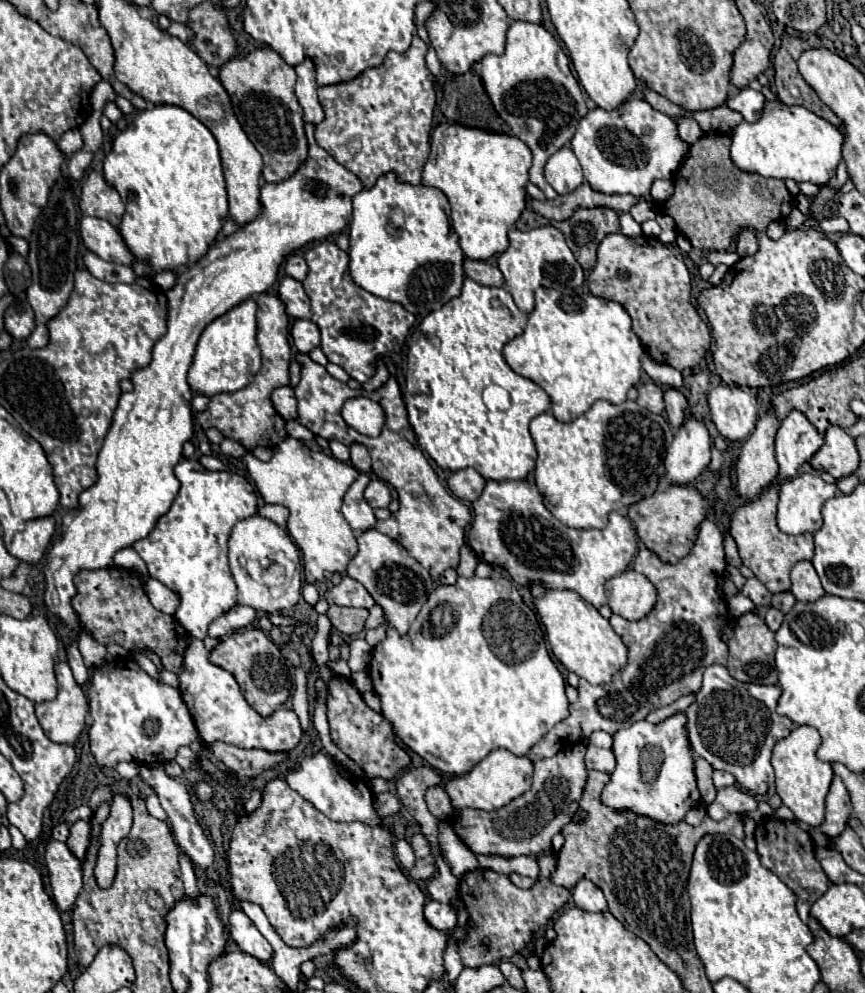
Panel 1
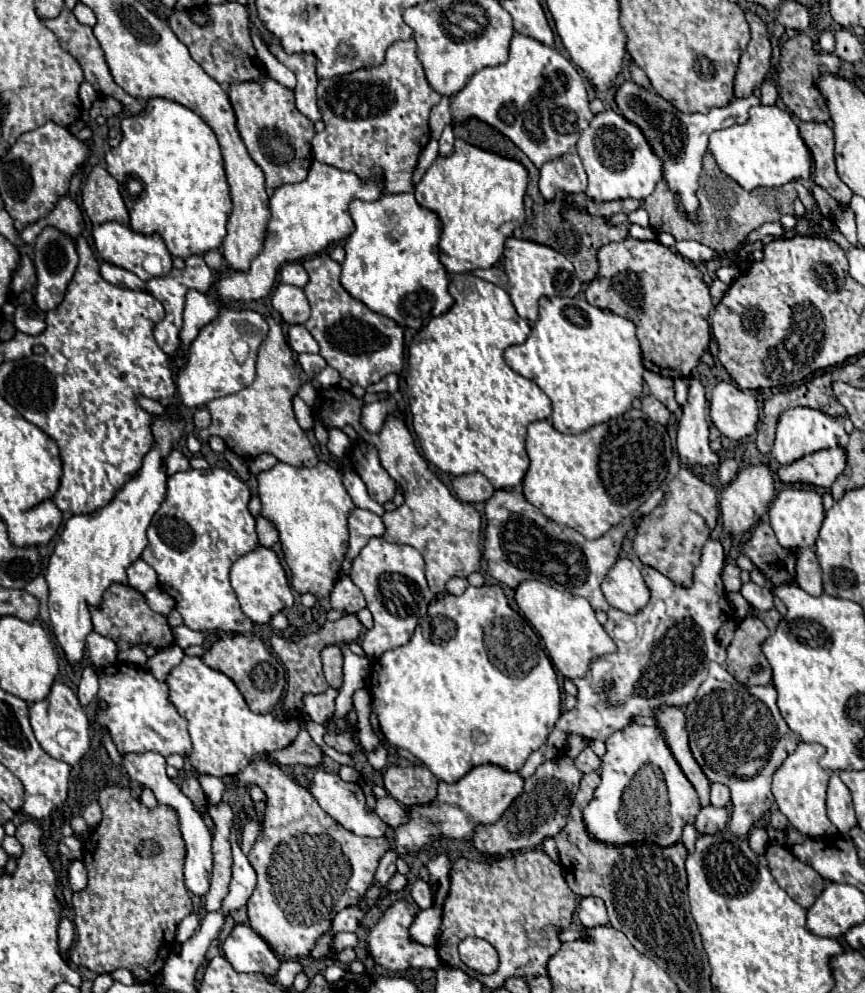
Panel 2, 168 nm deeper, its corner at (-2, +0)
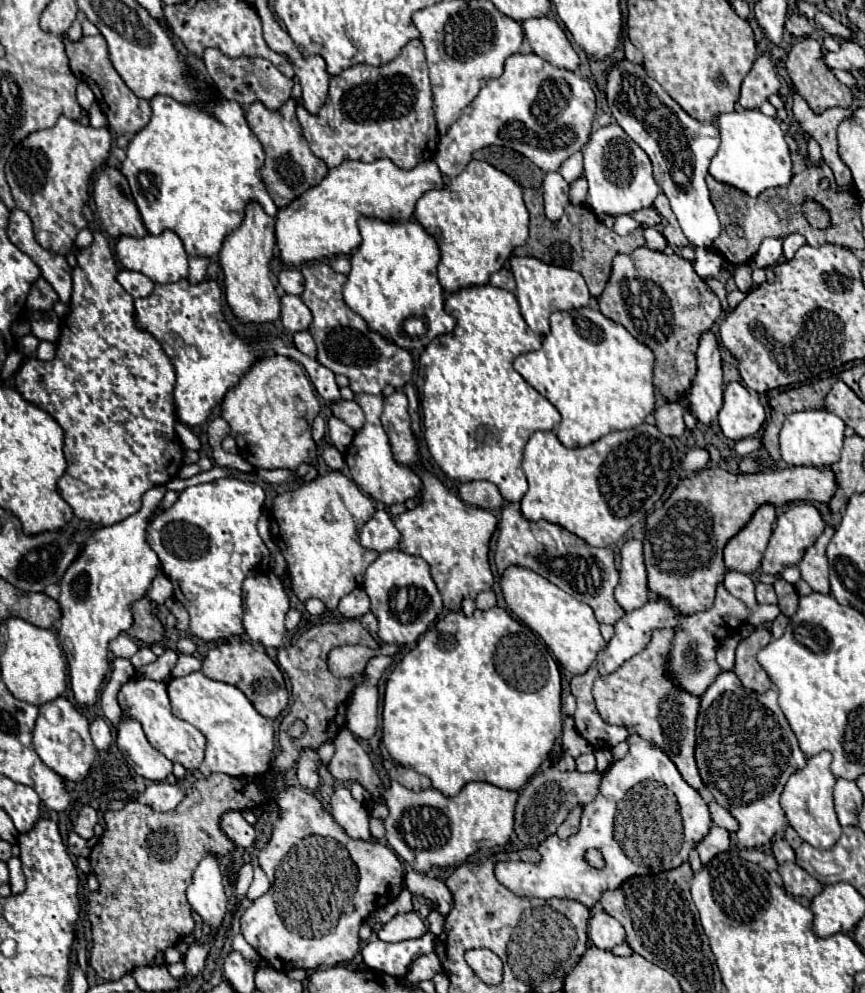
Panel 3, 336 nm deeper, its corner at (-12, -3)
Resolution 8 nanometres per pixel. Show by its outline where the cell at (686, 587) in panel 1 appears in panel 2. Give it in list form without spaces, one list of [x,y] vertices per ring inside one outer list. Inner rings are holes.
[[[708,540],[708,542],[706,542],[706,546],[704,546],[704,550],[702,550],[702,562],[700,562],[700,566],[696,566],[696,570],[694,570],[694,586],[692,586],[692,588],[682,588],[682,586],[674,586],[674,584],[672,584],[672,582],[670,582],[670,580],[668,580],[668,578],[666,578],[664,574],[660,574],[660,572],[656,572],[654,568],[648,568],[648,566],[644,566],[644,568],[642,568],[642,576],[644,576],[644,582],[646,582],[646,586],[648,586],[648,590],[650,590],[650,602],[646,604],[646,608],[642,608],[642,610],[640,610],[638,614],[632,614],[632,616],[626,616],[626,614],[620,614],[618,610],[612,610],[612,614],[608,612],[608,622],[604,624],[604,630],[606,630],[606,634],[608,634],[608,636],[610,636],[610,638],[612,638],[612,640],[616,642],[616,646],[618,646],[618,648],[616,648],[616,652],[614,652],[614,654],[610,654],[610,656],[604,656],[604,658],[596,658],[596,660],[592,660],[592,664],[590,664],[590,670],[586,672],[586,676],[582,676],[582,678],[576,678],[576,680],[572,680],[572,682],[574,682],[574,686],[578,688],[578,694],[576,694],[576,700],[578,700],[578,702],[576,702],[576,706],[574,706],[574,710],[570,710],[570,712],[562,712],[562,716],[560,716],[560,718],[558,718],[558,722],[554,724],[554,728],[552,728],[552,732],[548,734],[548,740],[546,740],[546,742],[544,742],[544,744],[542,744],[542,746],[540,746],[540,748],[536,750],[536,752],[532,752],[532,756],[528,756],[528,760],[524,762],[524,766],[522,766],[520,770],[518,770],[518,774],[520,774],[522,778],[528,778],[528,776],[532,776],[532,774],[534,774],[534,770],[536,770],[536,768],[538,768],[538,766],[540,766],[540,764],[542,764],[544,760],[552,760],[552,758],[556,758],[556,756],[560,756],[560,754],[564,752],[564,744],[566,744],[566,736],[568,736],[568,734],[578,734],[578,736],[582,736],[582,738],[586,738],[586,740],[606,740],[606,738],[608,738],[610,734],[614,734],[616,730],[622,730],[622,728],[626,728],[626,726],[630,724],[630,718],[632,718],[632,716],[654,716],[654,708],[660,708],[660,706],[678,706],[678,708],[682,708],[682,706],[686,706],[686,704],[690,704],[690,702],[694,700],[694,696],[696,696],[696,690],[698,690],[698,686],[700,686],[700,684],[704,682],[704,676],[708,674],[708,664],[710,664],[710,662],[718,662],[718,664],[724,664],[724,662],[726,662],[726,650],[724,650],[724,648],[720,648],[720,644],[716,642],[716,632],[718,632],[718,628],[720,628],[720,626],[722,626],[722,624],[724,624],[724,622],[726,622],[726,620],[730,618],[730,614],[732,614],[732,608],[730,608],[730,604],[728,604],[728,600],[726,600],[726,594],[724,594],[724,586],[722,586],[722,578],[720,578],[720,574],[722,574],[722,568],[724,568],[724,550],[722,550],[722,544],[720,544],[718,540]],[[618,614],[620,614],[622,618],[626,618],[626,620],[630,620],[630,622],[632,622],[632,624],[636,626],[636,638],[632,638],[630,642],[624,642],[624,640],[620,640],[620,638],[616,638],[616,634],[614,634],[614,626],[616,626],[616,620],[618,620],[616,616],[618,616]],[[608,682],[612,684],[612,690],[610,690],[610,692],[606,692],[606,694],[600,694],[598,690],[600,690],[600,688],[602,688],[604,684],[608,684]]]

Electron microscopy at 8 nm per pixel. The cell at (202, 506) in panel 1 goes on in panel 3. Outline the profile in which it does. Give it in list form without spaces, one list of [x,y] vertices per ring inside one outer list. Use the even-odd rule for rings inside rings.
[[[222,477],[212,483],[186,487],[178,501],[164,509],[148,527],[148,543],[156,551],[164,575],[174,585],[174,599],[184,605],[190,615],[190,631],[204,641],[228,639],[244,633],[242,625],[242,581],[250,575],[268,573],[270,551],[258,535],[256,521],[264,507],[264,489],[258,483],[248,483],[232,477]]]

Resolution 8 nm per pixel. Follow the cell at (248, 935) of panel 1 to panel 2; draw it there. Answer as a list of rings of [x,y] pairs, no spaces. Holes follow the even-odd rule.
[[[246,924],[234,926],[232,934],[222,944],[222,950],[232,968],[242,974],[260,972],[264,976],[274,976],[280,968],[280,960],[270,946]]]

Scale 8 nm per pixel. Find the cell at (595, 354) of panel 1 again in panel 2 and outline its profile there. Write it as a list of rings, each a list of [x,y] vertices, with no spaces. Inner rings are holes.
[[[582,292],[574,298],[540,298],[540,318],[528,340],[524,344],[510,346],[504,352],[504,358],[516,374],[538,384],[538,388],[550,398],[550,422],[562,434],[580,434],[596,424],[622,416],[632,408],[632,400],[640,398],[644,386],[644,364],[634,324],[610,310],[600,310],[588,304]]]

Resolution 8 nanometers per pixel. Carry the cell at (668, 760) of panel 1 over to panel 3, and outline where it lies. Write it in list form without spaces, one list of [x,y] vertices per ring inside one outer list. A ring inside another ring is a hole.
[[[630,735],[628,743],[630,743],[628,753],[610,765],[610,769],[602,775],[600,793],[592,803],[584,807],[582,827],[578,835],[568,839],[560,839],[558,835],[552,835],[546,841],[542,841],[538,847],[542,855],[538,865],[522,863],[522,861],[498,863],[494,873],[504,887],[508,887],[510,891],[522,897],[542,897],[542,899],[572,897],[582,901],[586,907],[592,907],[600,899],[602,889],[614,889],[618,887],[618,883],[626,881],[630,875],[648,875],[648,873],[674,869],[688,859],[690,849],[694,849],[702,841],[706,831],[710,831],[712,819],[710,819],[708,803],[700,797],[700,793],[694,787],[690,787],[682,779],[672,759],[656,743],[646,741],[640,735]],[[592,849],[602,853],[602,859],[604,859],[602,869],[588,867],[584,853]]]

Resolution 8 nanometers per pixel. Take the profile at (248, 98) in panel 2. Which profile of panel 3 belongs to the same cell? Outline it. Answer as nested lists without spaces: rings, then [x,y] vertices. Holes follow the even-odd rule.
[[[290,97],[280,109],[268,109],[264,103],[254,101],[246,107],[246,121],[264,149],[266,159],[262,165],[262,181],[276,207],[286,207],[290,201],[302,195],[302,191],[318,185],[324,179],[328,167],[310,151],[310,145],[302,135],[302,127],[296,117],[296,99]]]

